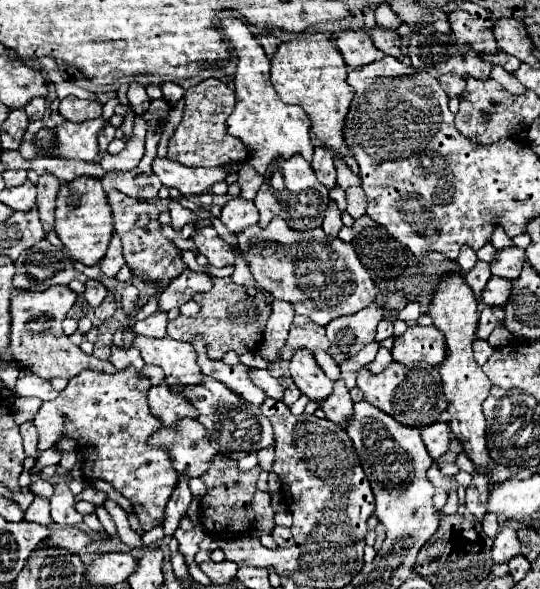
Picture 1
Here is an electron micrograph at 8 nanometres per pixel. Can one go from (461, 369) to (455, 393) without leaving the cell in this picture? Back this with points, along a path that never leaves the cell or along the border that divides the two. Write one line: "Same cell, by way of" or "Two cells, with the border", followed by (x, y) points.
Same cell, by way of (452, 381)

